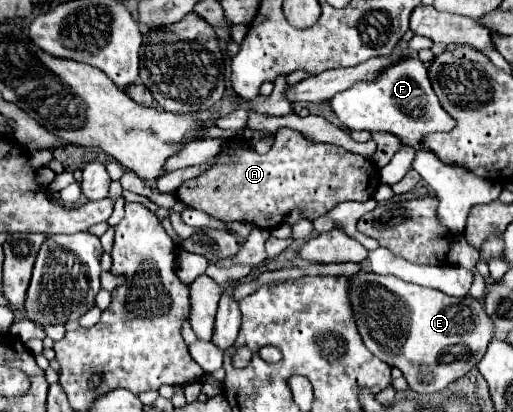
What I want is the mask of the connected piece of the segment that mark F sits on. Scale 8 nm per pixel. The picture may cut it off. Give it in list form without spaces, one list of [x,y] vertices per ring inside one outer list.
[[[406,58],[386,68],[376,82],[358,82],[350,90],[336,94],[330,106],[350,130],[390,132],[414,150],[426,150],[422,142],[428,134],[448,132],[456,126],[456,120],[442,108],[430,84],[428,70],[418,58]]]

